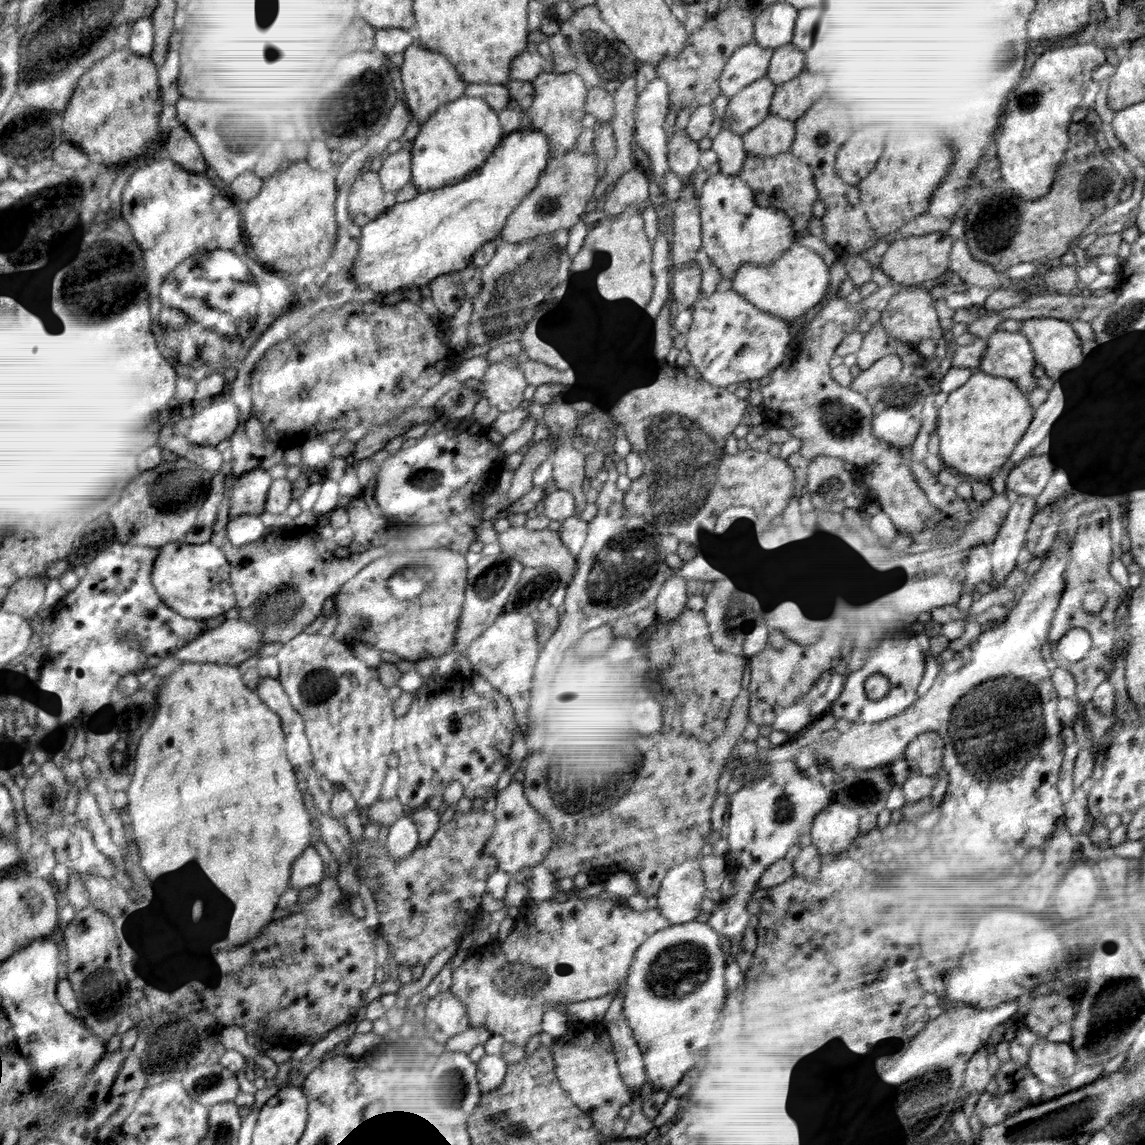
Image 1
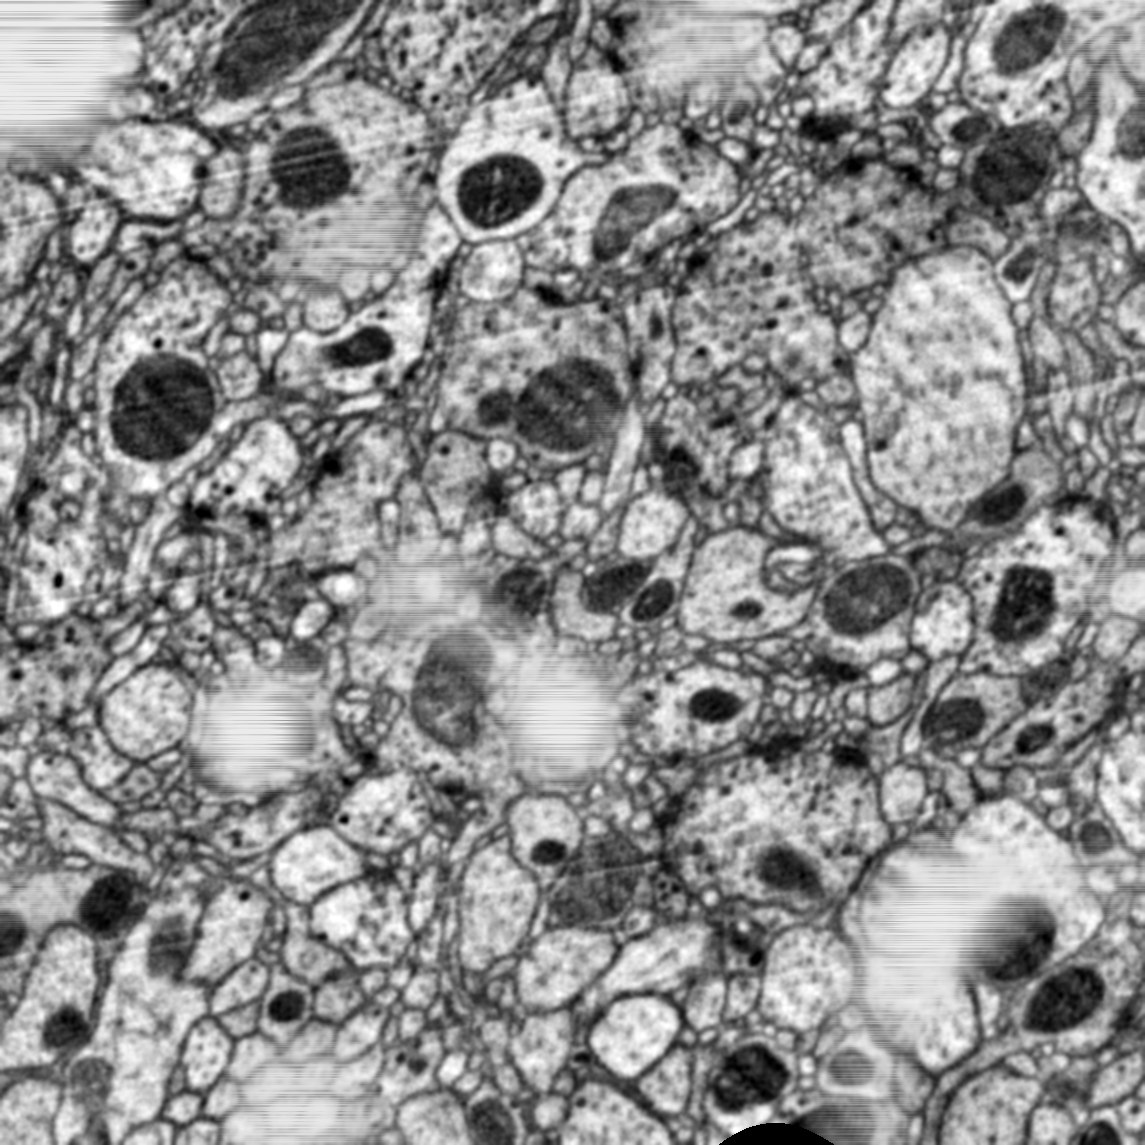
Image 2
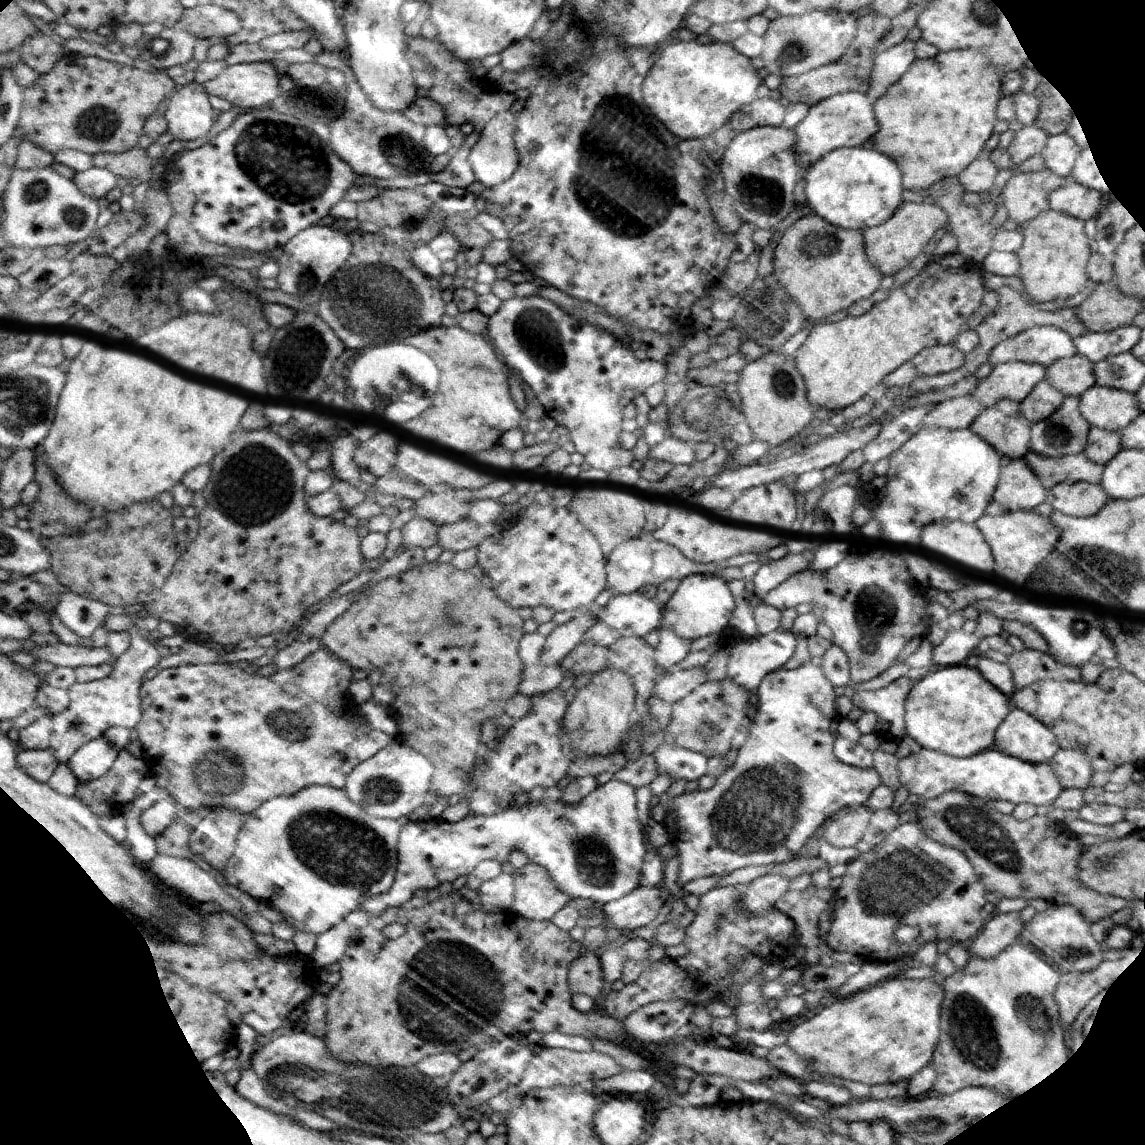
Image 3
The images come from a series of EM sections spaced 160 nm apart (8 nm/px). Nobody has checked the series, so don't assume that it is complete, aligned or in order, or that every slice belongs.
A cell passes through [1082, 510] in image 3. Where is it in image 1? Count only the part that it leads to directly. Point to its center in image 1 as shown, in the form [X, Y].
[854, 157]

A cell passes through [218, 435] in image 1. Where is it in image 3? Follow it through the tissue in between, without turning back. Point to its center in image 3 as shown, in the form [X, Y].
[493, 157]

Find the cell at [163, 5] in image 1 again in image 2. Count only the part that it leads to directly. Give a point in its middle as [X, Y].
[1079, 1006]

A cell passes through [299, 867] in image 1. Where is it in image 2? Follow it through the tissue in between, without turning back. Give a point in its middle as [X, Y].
[854, 330]

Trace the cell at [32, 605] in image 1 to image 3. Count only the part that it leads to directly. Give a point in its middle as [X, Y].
[247, 84]

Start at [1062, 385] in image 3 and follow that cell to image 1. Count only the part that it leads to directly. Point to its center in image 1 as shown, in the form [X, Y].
[786, 61]

